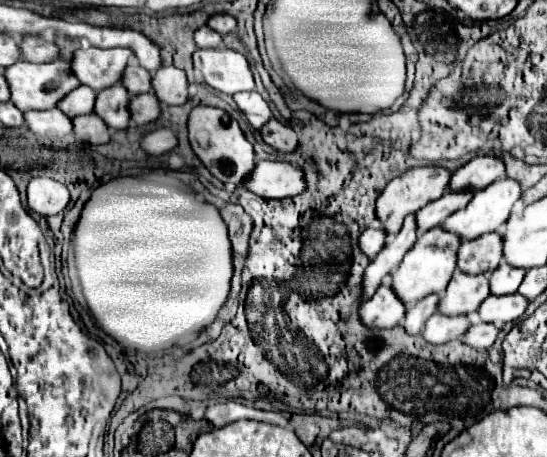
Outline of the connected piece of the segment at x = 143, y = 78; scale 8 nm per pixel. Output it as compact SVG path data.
M129 62L127 68L123 70L121 84L127 88L127 92L131 96L135 96L135 94L141 94L141 92L149 92L151 90L149 76L151 74L147 70L141 70L141 66L137 66L137 62Z

